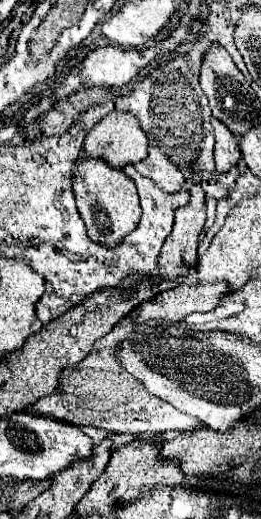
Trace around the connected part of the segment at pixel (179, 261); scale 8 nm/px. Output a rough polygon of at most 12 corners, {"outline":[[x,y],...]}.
{"outline":[[193,185],[159,255],[161,281],[197,267],[205,195]]}

